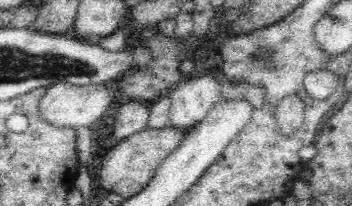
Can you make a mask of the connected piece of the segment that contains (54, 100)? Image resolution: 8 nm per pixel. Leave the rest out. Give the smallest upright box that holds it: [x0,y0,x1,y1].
[38,82,113,128]

